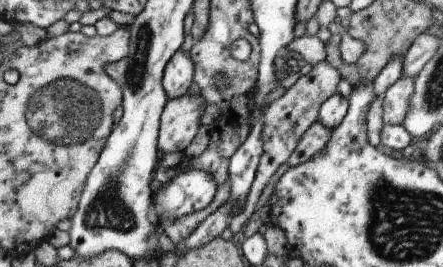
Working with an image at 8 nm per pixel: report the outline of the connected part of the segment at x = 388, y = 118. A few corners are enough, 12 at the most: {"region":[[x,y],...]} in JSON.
{"region":[[403,76],[383,99],[384,125],[403,124],[415,78]]}

